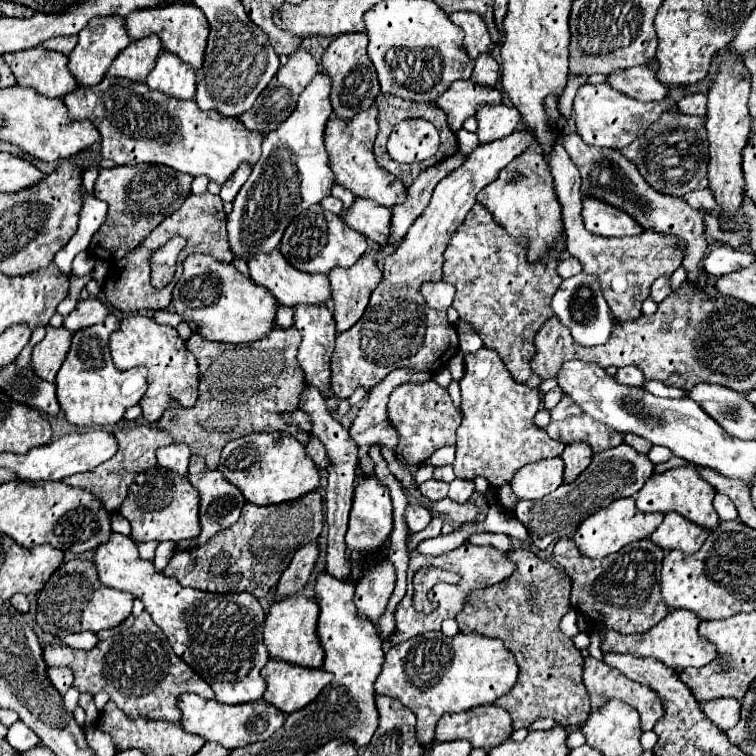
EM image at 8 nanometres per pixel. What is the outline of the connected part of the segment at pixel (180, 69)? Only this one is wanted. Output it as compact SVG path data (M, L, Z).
M160 51L156 67L150 71L146 85L152 91L160 91L176 99L192 99L196 95L194 69L168 51Z

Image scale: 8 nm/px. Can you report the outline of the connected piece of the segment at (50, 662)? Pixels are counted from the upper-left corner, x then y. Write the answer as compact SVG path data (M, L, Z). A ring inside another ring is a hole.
M144 611L134 625L124 633L124 637L112 637L100 641L90 651L78 651L68 645L44 645L46 667L68 667L74 673L74 689L80 693L96 695L106 691L110 699L130 717L130 719L162 719L180 721L180 711L176 707L176 697L180 693L196 693L204 699L214 699L212 687L198 677L176 653L172 651L164 633L152 623L150 615Z

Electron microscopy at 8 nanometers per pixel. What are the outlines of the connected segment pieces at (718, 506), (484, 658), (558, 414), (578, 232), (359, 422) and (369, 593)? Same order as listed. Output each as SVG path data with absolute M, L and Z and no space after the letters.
M716 493L716 497L714 497L714 509L716 509L716 513L718 513L718 517L720 517L722 521L732 521L732 519L738 519L736 507L734 507L734 503L732 503L726 495Z
M428 631L386 651L374 691L400 699L418 717L416 739L422 747L428 747L434 743L434 727L444 713L464 713L480 705L492 705L512 689L516 677L518 665L500 639L462 633L450 639L442 631Z
M562 397L560 403L558 403L554 409L550 409L552 421L562 421L562 419L572 417L572 415L582 415L580 407L576 407L576 403L572 403L572 399L564 399L564 397Z
M556 135L556 145L552 145L548 155L548 165L554 175L556 193L560 195L560 203L564 207L564 233L566 233L566 249L572 257L582 263L582 271L598 277L602 295L612 311L614 321L624 323L630 319L638 319L642 315L642 301L648 297L650 285L662 277L672 275L680 267L680 249L672 239L660 239L656 231L644 231L638 237L622 237L608 239L592 235L582 225L582 195L580 195L580 173L570 163L570 157L562 145L562 135Z
M408 369L392 371L380 385L370 389L366 403L362 405L354 423L348 429L350 439L358 447L370 447L372 443L382 443L388 449L394 449L396 447L396 431L392 431L392 427L388 427L388 417L386 417L388 395L398 385L426 383L428 379L432 379L430 373L416 373L416 371L408 371Z
M380 563L372 575L360 575L360 587L356 589L354 603L356 609L374 625L378 625L380 617L386 611L386 605L394 591L394 581L396 573L392 569L392 563Z

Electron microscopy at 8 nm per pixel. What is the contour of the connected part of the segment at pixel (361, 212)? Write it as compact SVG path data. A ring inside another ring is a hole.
M356 197L352 207L342 209L340 219L352 227L354 231L370 237L378 245L386 243L388 237L388 221L390 221L390 209L380 207L378 203L370 199L360 199Z

